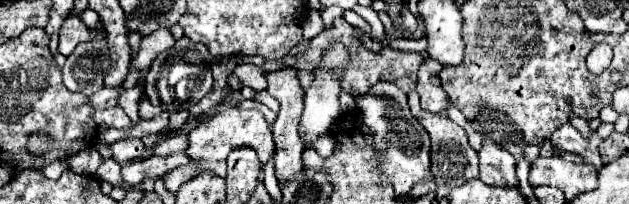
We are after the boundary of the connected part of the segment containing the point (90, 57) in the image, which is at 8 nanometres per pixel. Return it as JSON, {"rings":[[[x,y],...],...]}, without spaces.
{"rings":[[[101,22],[97,28],[89,28],[89,40],[91,42],[81,42],[67,58],[63,66],[63,82],[69,90],[85,92],[91,96],[105,84],[103,80],[111,64],[107,32]]]}

